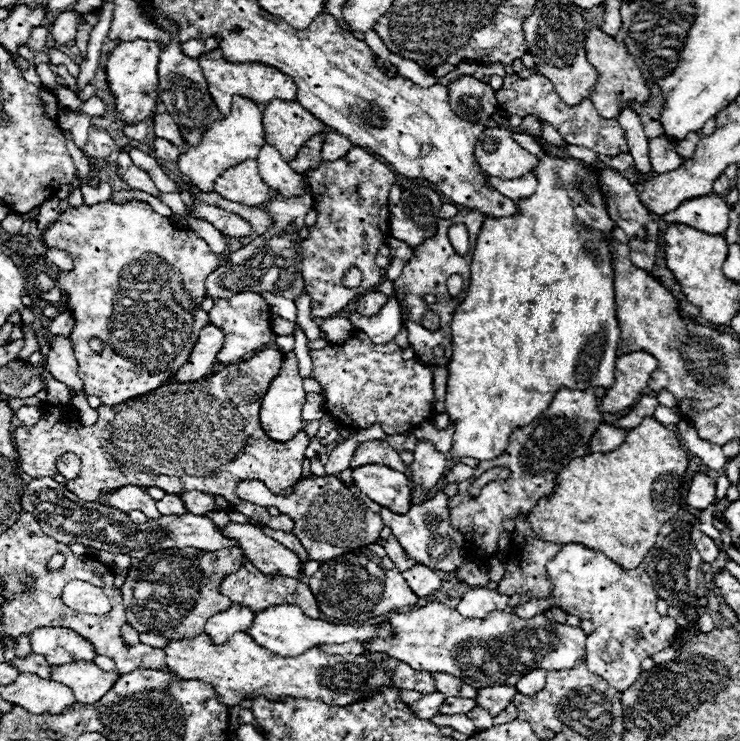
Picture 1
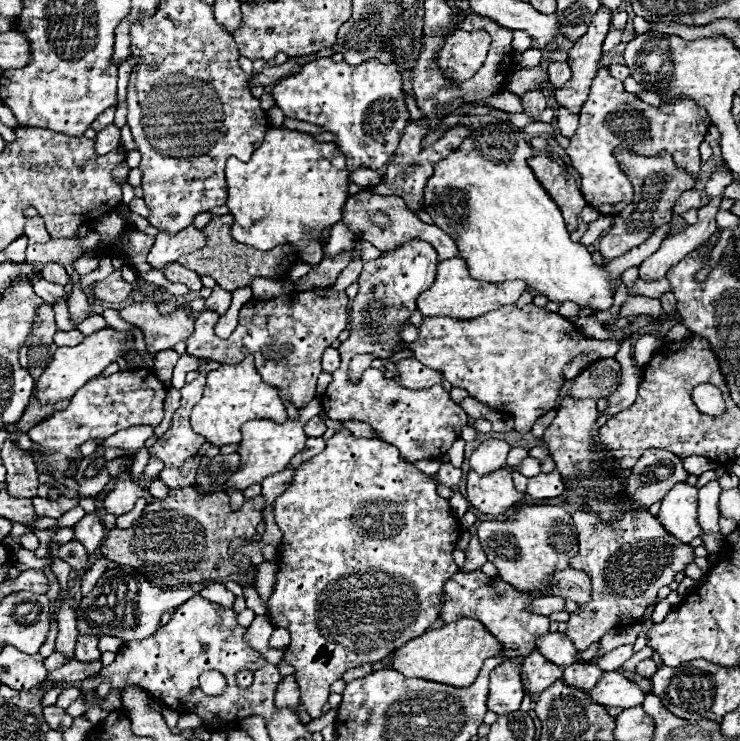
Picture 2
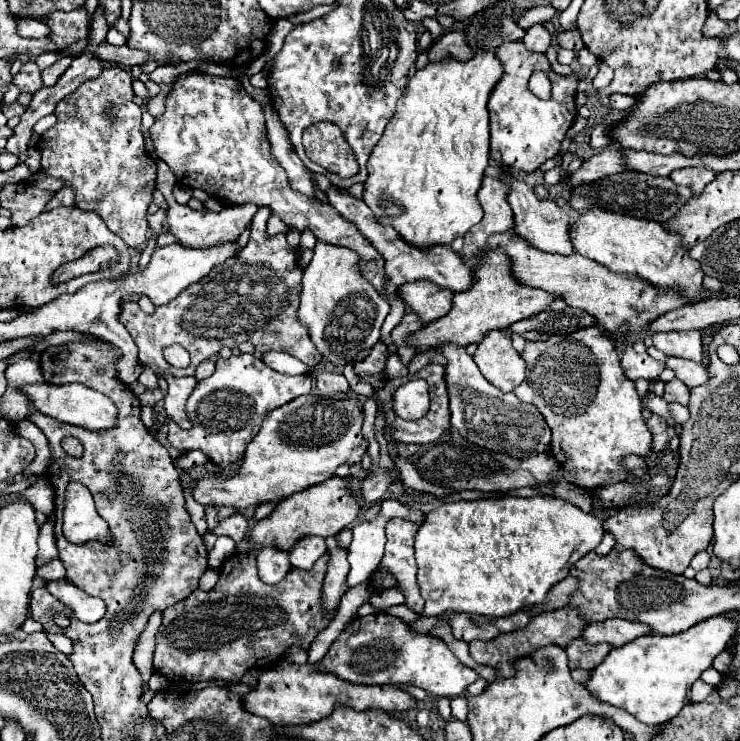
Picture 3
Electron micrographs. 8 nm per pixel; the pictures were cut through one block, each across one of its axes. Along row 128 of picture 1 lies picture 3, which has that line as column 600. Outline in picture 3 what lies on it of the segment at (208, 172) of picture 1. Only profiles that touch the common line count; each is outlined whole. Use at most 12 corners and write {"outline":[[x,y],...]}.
{"outline":[[594,210],[570,226],[578,254],[698,296],[704,274],[654,220]]}

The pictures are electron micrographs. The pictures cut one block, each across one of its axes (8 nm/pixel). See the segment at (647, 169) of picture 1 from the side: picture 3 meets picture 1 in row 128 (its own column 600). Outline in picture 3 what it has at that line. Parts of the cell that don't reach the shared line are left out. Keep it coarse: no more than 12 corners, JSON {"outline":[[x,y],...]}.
{"outline":[[620,618],[588,624],[586,644],[624,646],[650,634],[646,624]]}

